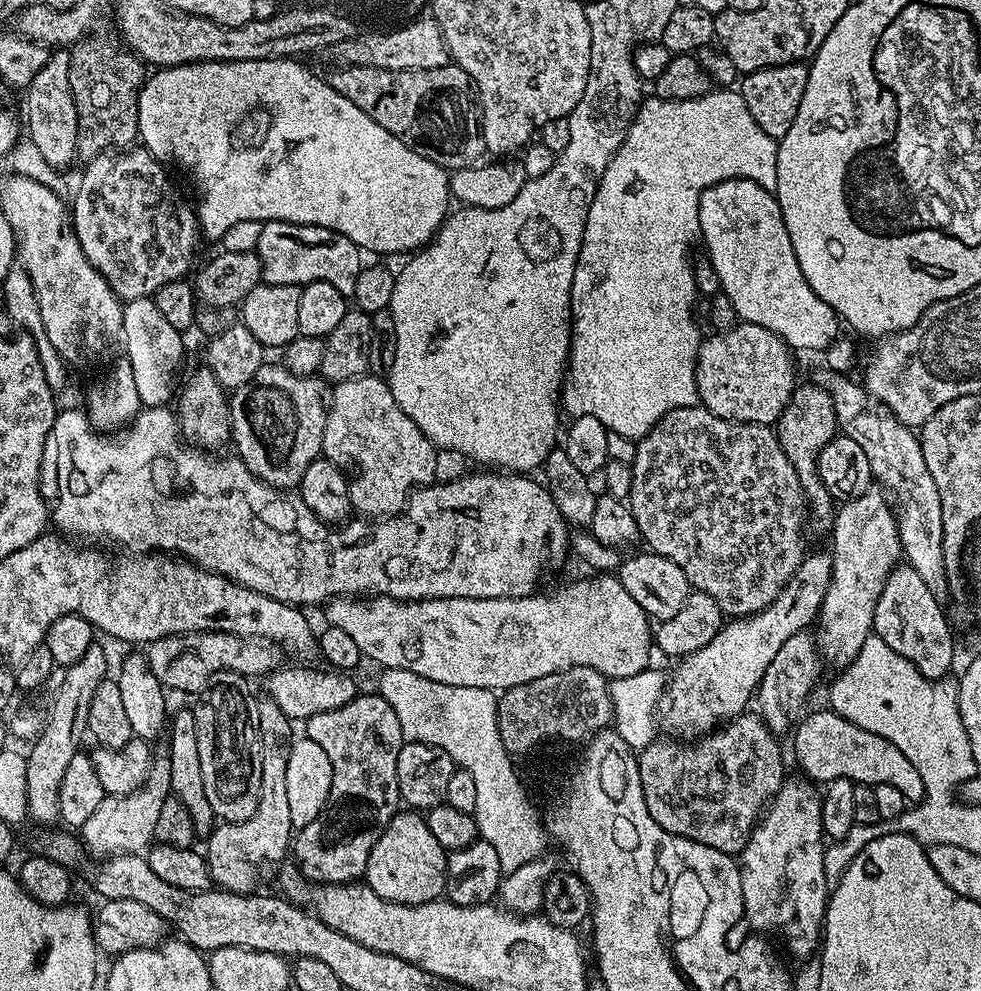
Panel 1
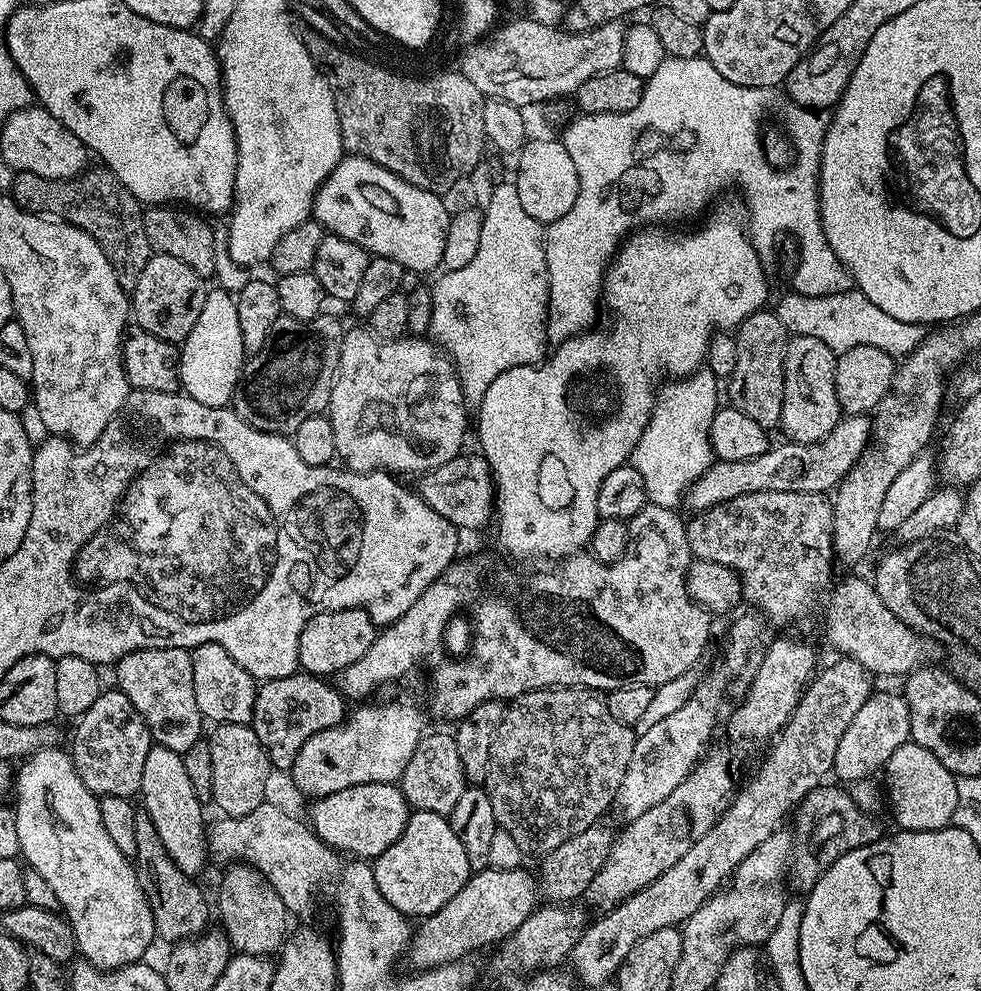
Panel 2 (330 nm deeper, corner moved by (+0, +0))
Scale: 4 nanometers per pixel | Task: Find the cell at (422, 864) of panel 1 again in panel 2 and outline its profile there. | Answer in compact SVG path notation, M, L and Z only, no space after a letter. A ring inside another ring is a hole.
M413 811L406 822L406 830L372 864L374 882L382 890L382 898L409 918L423 918L442 910L462 886L466 886L470 869L466 862L466 850L458 842L449 817Z

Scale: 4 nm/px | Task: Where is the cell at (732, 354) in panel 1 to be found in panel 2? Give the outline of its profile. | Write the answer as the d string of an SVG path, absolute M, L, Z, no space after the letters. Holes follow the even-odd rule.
M793 335L786 346L784 397L779 427L794 444L813 444L828 434L842 419L838 394L834 390L837 354L816 338Z

